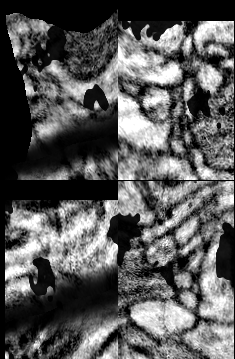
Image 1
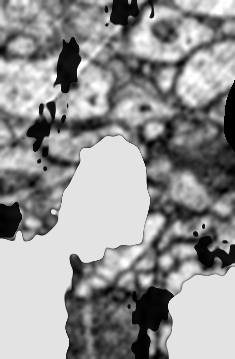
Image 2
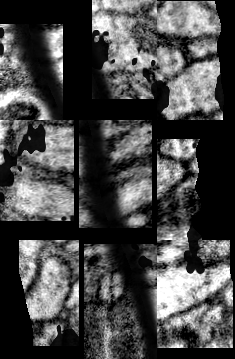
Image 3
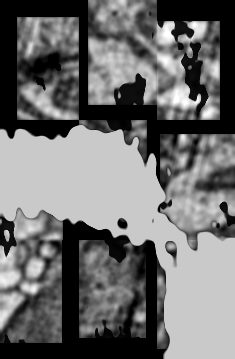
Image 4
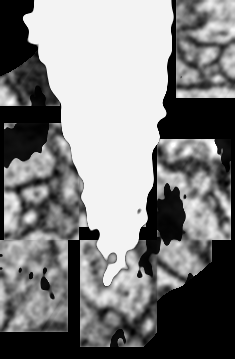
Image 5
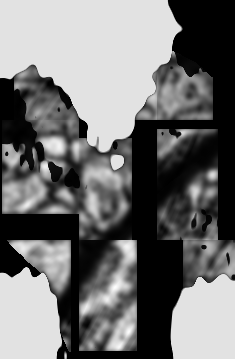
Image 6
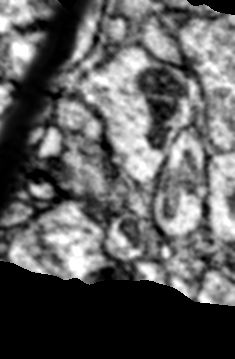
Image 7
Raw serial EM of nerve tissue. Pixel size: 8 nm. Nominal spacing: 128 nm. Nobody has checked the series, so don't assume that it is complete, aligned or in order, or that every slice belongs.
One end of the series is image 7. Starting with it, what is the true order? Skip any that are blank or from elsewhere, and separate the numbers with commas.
7, 6, 1, 4, 3, 2, 5

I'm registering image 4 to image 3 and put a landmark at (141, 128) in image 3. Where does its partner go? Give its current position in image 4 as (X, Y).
(200, 150)

